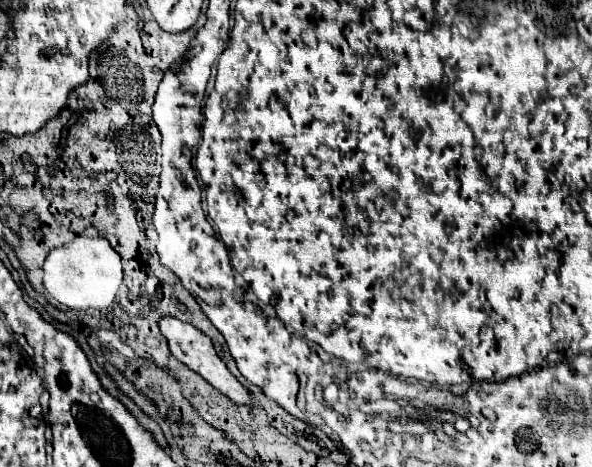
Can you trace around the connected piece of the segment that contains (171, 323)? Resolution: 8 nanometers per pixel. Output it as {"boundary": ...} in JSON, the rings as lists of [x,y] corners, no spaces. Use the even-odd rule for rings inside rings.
{"boundary":[[[163,315],[159,321],[159,329],[165,335],[165,339],[169,341],[169,351],[181,361],[185,363],[189,369],[193,369],[195,373],[199,373],[201,377],[205,377],[213,387],[221,389],[227,397],[231,397],[231,401],[235,403],[249,403],[251,397],[249,393],[243,389],[243,385],[231,375],[231,371],[227,369],[227,365],[223,363],[223,359],[215,353],[215,347],[211,343],[211,339],[207,335],[203,335],[197,327],[193,327],[191,323],[183,323],[177,317],[169,317]]]}

